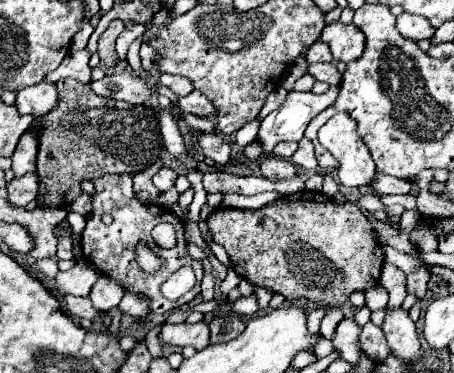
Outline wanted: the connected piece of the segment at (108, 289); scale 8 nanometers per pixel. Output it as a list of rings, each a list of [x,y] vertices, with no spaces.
[[[100,276],[90,292],[90,300],[98,312],[108,312],[108,310],[116,308],[120,304],[122,296],[124,296],[124,288],[108,276]]]

